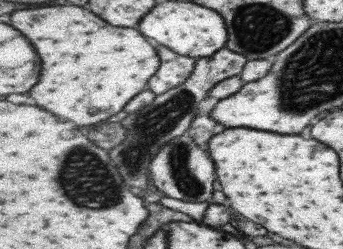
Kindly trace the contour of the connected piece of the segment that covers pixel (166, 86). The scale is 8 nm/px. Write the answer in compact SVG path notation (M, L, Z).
M157 45L157 49L161 49L163 65L161 65L161 73L157 73L157 77L153 77L153 85L149 85L149 87L157 95L161 95L189 80L189 75L195 69L195 59L183 57L183 55L175 53L173 49L165 49L163 45Z

